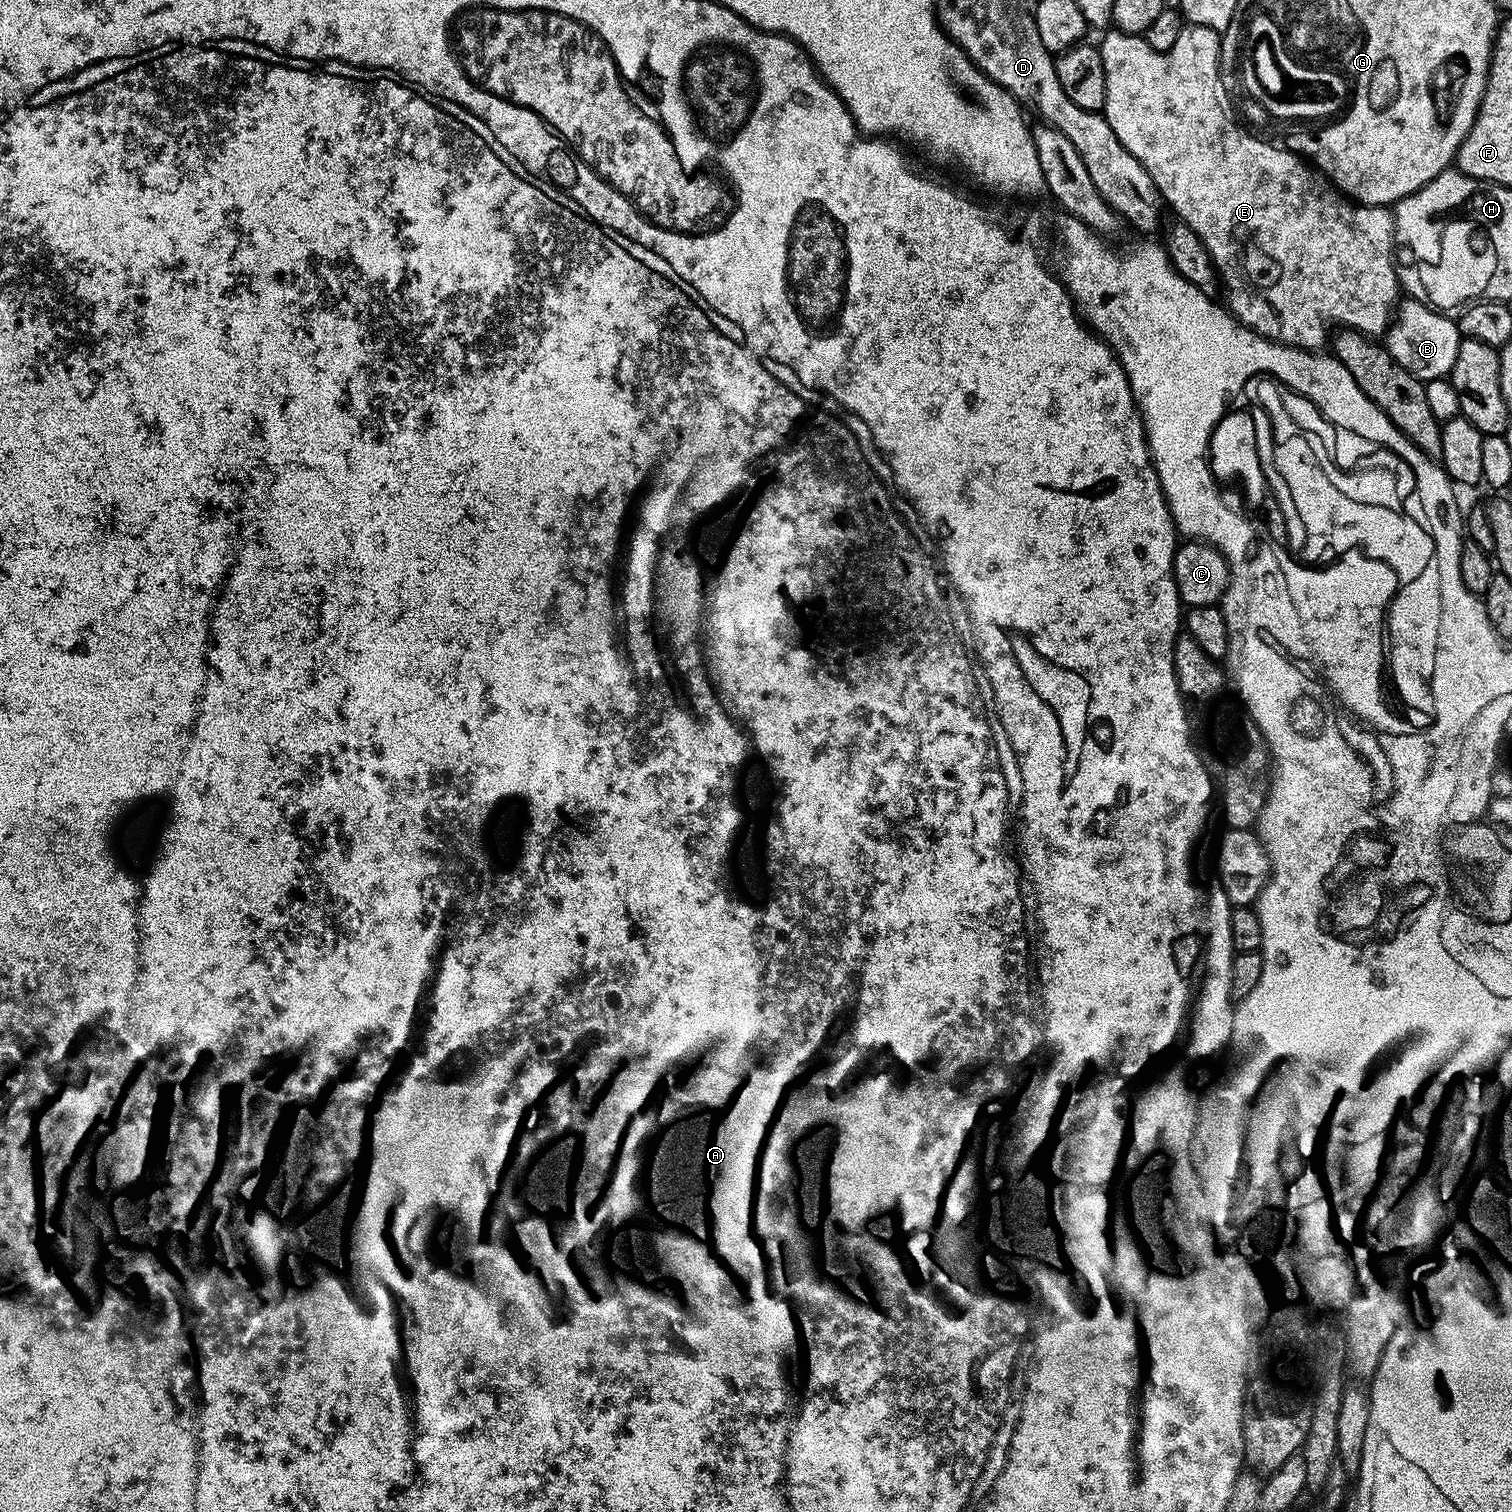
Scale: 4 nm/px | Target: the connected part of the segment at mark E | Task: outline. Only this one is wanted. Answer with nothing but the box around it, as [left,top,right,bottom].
[1098,26,1401,350]

